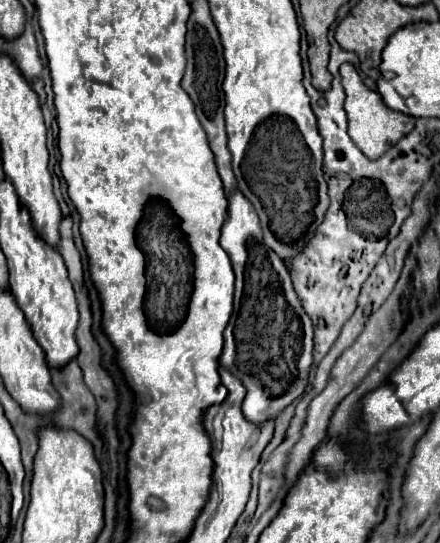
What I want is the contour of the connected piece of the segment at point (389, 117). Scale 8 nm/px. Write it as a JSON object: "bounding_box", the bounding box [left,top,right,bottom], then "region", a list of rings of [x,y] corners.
{"bounding_box":[339,63,415,159],"region":[[[343,63],[339,71],[343,77],[345,95],[347,95],[345,113],[347,113],[347,123],[349,123],[349,137],[369,159],[377,159],[415,127],[415,119],[411,115],[393,111],[387,105],[383,105],[381,97],[361,81],[357,69],[351,63]]]}

